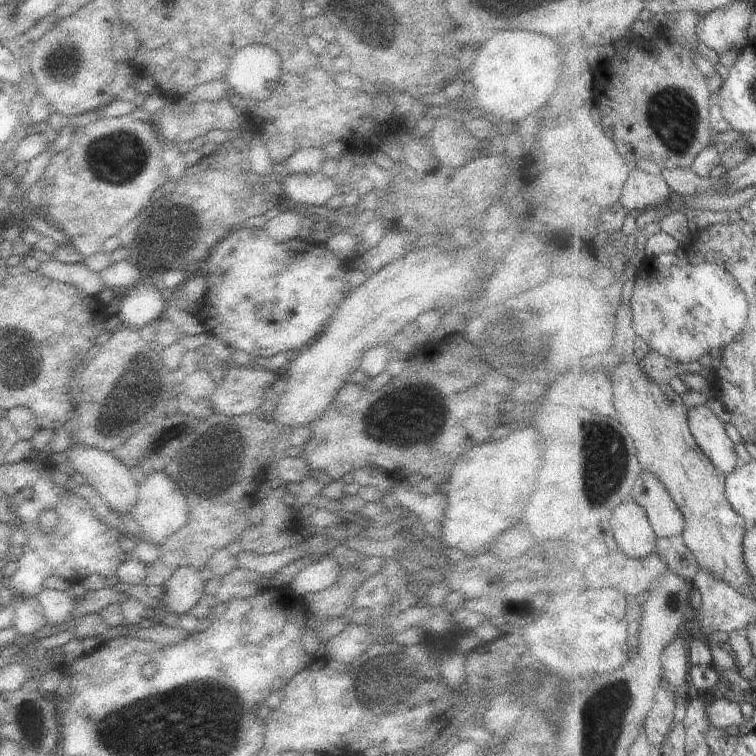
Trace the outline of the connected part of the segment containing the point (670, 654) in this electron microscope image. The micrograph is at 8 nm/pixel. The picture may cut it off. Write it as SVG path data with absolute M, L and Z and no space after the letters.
M684 631L662 655L662 662L666 673L666 683L673 689L681 692L686 689L688 672L691 671L690 638Z

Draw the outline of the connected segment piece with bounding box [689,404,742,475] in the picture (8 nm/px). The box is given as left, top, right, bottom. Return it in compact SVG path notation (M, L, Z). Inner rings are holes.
M708 404L690 409L689 423L694 438L710 456L710 460L718 466L718 470L729 475L742 464L736 452L738 444L726 432L726 422Z

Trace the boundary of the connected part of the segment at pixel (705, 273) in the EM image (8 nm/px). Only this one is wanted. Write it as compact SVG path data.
M683 254L650 256L639 270L635 288L631 308L636 314L637 336L674 362L690 364L710 350L730 344L748 322L750 302L740 288L740 282L724 265L695 265Z

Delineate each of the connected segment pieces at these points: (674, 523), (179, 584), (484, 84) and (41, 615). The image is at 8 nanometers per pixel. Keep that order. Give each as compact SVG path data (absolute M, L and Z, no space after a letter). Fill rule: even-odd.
M645 470L641 480L637 482L632 498L646 508L659 537L669 539L684 534L687 526L686 515L671 492L668 492L664 482L660 482L658 474Z
M180 566L174 574L170 577L170 580L164 586L164 592L162 594L162 604L166 605L170 613L178 615L190 613L190 610L198 604L205 597L204 585L206 580L200 575L200 573L190 566Z
M498 30L482 48L468 54L463 73L474 84L470 94L478 113L490 117L494 112L506 122L518 122L536 114L550 100L560 74L558 44L536 32Z
M37 596L23 597L13 604L15 615L12 626L20 635L33 635L40 632L48 619Z

